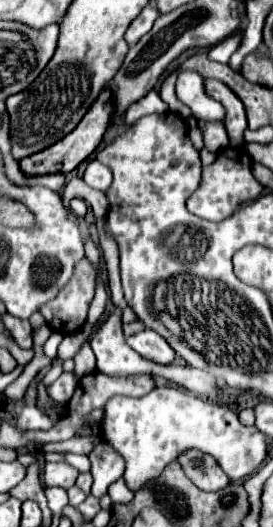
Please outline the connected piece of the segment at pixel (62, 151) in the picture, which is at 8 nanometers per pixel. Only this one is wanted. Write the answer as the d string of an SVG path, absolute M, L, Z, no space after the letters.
M104 89L100 93L100 97L94 101L94 105L90 107L90 111L84 115L84 119L78 123L78 127L66 135L64 139L60 139L58 143L54 143L52 147L48 147L46 151L34 153L26 159L20 159L20 169L24 175L50 175L50 173L70 173L74 171L100 143L108 121L112 117L112 97L110 97L110 89Z

